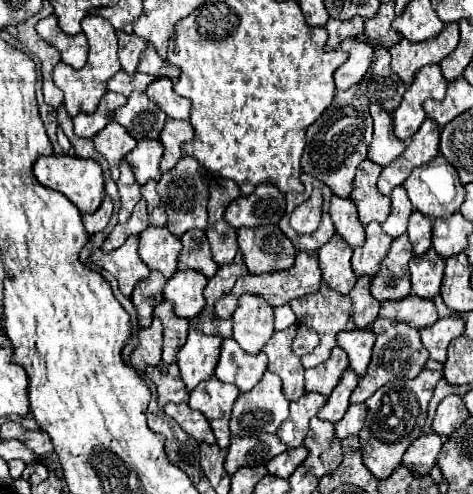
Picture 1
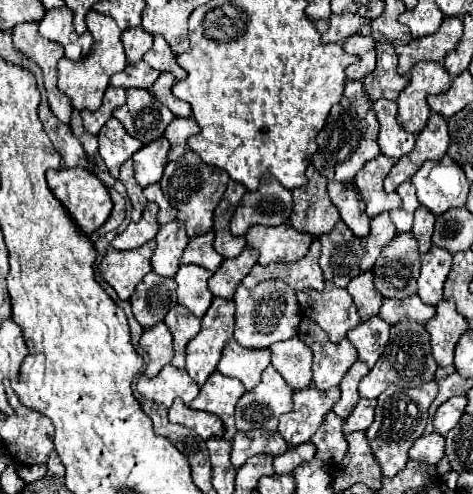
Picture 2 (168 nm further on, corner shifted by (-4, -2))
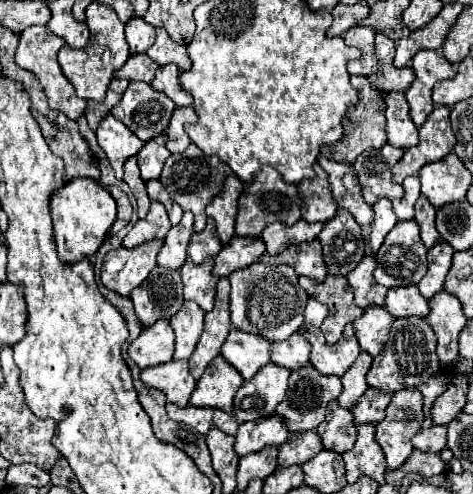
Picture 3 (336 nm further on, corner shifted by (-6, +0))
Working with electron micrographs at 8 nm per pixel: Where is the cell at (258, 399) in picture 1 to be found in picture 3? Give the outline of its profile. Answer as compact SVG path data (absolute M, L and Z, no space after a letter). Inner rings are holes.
M266 363L252 379L244 381L234 395L234 415L238 423L270 417L284 399L290 371L286 367Z

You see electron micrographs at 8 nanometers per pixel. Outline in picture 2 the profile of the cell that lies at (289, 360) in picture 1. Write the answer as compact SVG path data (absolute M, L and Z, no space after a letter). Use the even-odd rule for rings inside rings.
M300 337L278 341L270 347L270 351L272 367L294 391L300 391L312 383L312 351L300 341Z

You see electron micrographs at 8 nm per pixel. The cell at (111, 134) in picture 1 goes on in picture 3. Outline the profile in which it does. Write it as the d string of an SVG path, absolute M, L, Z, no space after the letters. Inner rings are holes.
M106 115L96 131L98 145L104 149L112 169L116 171L116 177L122 179L122 167L124 161L132 155L136 155L144 141L138 139L122 121L118 121L114 115Z

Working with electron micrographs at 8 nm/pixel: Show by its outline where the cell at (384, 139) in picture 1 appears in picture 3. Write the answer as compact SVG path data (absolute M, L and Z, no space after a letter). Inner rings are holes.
M390 91L390 95L384 97L386 101L386 133L388 141L394 147L414 147L420 141L418 127L410 119L410 107L406 101L406 95L400 91Z

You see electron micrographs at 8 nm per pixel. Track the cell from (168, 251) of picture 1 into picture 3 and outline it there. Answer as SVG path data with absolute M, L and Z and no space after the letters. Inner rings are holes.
M186 211L182 221L168 231L168 235L164 239L164 247L158 253L158 265L180 269L186 259L186 249L188 249L192 233L194 233L192 215L190 215L190 211Z

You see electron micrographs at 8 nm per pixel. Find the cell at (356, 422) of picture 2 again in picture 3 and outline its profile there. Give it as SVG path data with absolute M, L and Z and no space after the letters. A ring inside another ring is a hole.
M376 387L366 389L366 393L360 397L360 401L352 407L354 413L354 423L362 425L362 423L378 423L384 419L384 409L388 407L392 399L392 393L380 391Z

